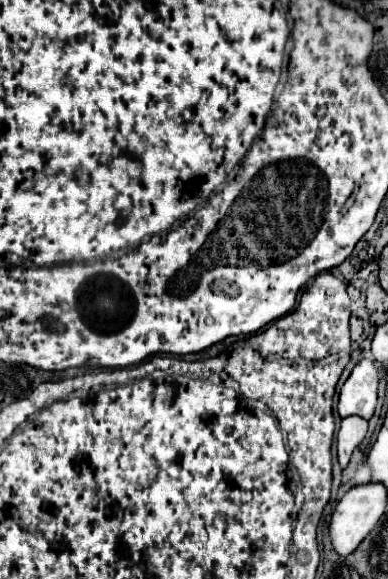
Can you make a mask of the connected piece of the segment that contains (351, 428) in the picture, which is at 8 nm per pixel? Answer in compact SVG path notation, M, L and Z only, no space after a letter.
M343 418L337 432L337 458L339 466L347 468L353 450L363 442L367 434L367 422L363 418Z

